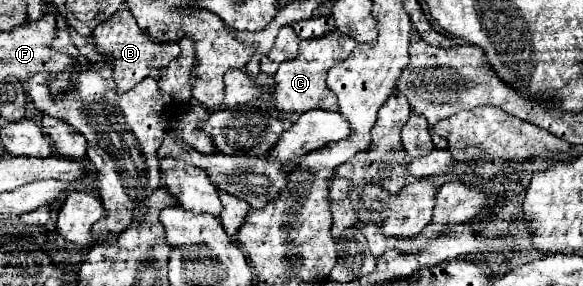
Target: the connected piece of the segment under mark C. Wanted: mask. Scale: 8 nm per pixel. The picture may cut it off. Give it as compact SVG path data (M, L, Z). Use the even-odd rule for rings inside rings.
M329 32L323 38L315 38L315 40L301 40L299 44L299 56L295 60L289 60L285 64L279 66L277 74L275 74L275 90L273 90L273 106L281 112L289 112L289 114L303 114L309 110L331 110L337 112L339 104L337 104L337 96L333 96L333 92L327 88L325 78L327 72L333 64L337 64L339 60L345 60L345 56L349 56L349 52L357 46L357 42L349 36L345 36L343 32Z

